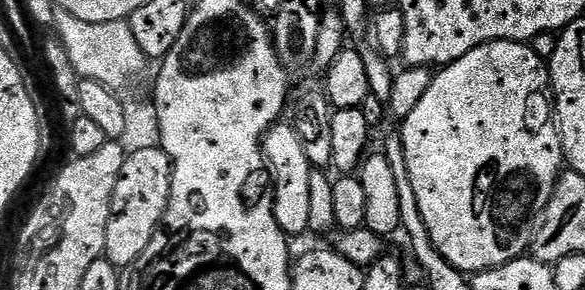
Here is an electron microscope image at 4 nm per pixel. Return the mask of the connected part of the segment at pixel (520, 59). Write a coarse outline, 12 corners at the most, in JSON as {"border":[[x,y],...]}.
{"border":[[492,40],[399,135],[461,272],[528,253],[563,171],[549,65]]}

